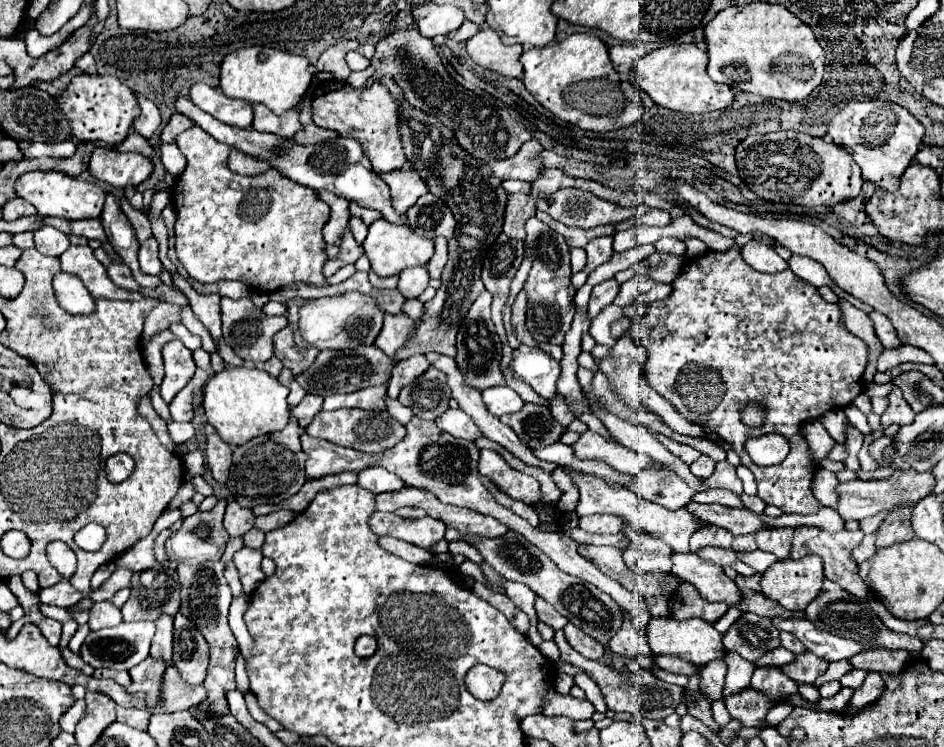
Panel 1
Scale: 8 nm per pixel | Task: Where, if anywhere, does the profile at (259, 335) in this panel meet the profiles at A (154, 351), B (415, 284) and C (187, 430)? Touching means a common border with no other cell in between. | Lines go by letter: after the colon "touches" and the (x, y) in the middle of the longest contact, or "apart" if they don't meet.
A: apart
B: apart
C: apart

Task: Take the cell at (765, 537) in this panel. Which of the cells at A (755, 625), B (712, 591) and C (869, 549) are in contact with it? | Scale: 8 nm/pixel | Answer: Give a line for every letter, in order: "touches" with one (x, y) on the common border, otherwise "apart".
A: apart
B: apart
C: apart

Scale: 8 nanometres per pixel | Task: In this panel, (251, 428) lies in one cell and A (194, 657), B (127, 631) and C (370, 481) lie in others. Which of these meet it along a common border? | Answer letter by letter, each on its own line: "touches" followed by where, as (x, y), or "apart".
A: apart
B: apart
C: apart

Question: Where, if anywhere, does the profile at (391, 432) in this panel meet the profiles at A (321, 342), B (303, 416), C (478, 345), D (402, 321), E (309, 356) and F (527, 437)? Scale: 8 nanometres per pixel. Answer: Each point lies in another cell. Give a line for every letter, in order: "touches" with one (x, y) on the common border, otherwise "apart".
A: apart
B: touches (312, 418)
C: apart
D: apart
E: apart
F: apart

